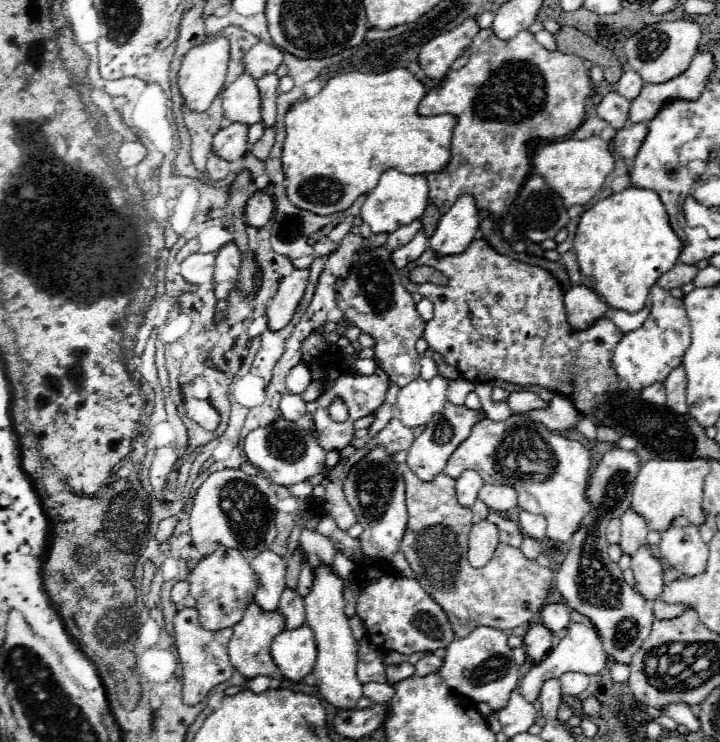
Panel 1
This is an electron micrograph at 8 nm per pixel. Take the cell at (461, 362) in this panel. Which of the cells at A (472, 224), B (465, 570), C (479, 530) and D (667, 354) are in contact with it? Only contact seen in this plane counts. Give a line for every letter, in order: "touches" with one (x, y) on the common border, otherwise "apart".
A: touches (454, 253)
B: apart
C: apart
D: touches (613, 358)

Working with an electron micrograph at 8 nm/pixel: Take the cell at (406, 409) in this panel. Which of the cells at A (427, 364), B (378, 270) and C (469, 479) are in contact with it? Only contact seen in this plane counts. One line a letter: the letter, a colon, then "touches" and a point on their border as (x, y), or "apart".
A: touches (428, 379)
B: touches (409, 382)
C: apart

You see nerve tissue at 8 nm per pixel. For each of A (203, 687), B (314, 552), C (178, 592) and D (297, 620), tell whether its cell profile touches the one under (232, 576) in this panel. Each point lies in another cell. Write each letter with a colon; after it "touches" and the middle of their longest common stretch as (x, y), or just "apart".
A: touches (205, 627)
B: apart
C: touches (191, 594)
D: apart

